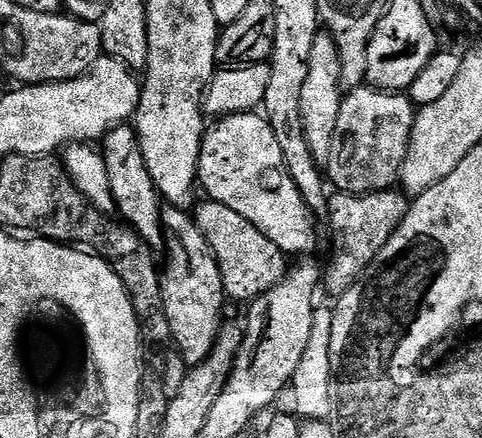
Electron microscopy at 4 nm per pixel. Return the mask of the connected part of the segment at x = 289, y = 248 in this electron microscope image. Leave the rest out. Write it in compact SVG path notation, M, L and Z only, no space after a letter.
M252 111L222 116L214 124L217 125L214 128L212 125L201 140L201 153L197 160L196 179L200 187L205 187L204 195L223 206L231 206L235 214L243 214L243 218L247 218L247 222L251 222L251 226L255 226L255 230L266 236L286 257L297 258L302 254L309 254L317 240L313 233L314 213L305 205L305 199L299 194L295 182L285 168L283 150L279 150L279 141L275 138L269 121L264 115Z

